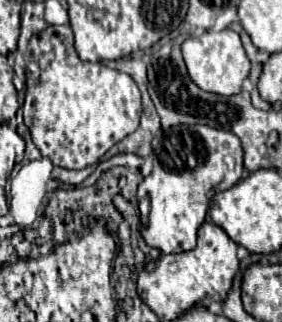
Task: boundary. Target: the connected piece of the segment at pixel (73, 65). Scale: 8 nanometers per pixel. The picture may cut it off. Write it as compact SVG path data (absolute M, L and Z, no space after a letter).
M69 25L47 27L35 33L25 51L27 93L25 125L43 157L65 169L85 169L97 163L107 149L139 127L141 93L135 81L103 63L79 59Z

